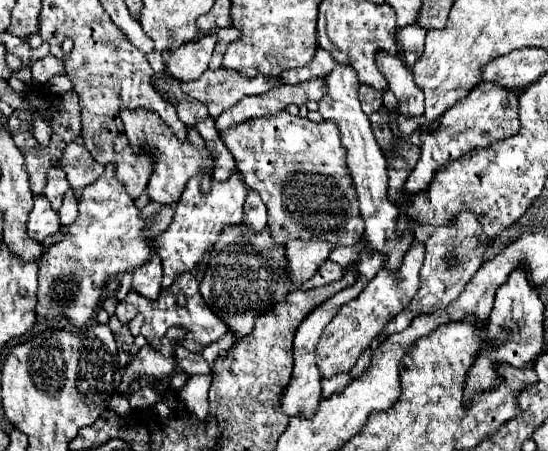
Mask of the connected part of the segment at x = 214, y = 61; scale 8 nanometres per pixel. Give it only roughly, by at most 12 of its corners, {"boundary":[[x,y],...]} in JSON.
{"boundary":[[215,28],[215,52],[209,64],[211,70],[221,68],[223,54],[231,40],[239,38],[237,28]]}

